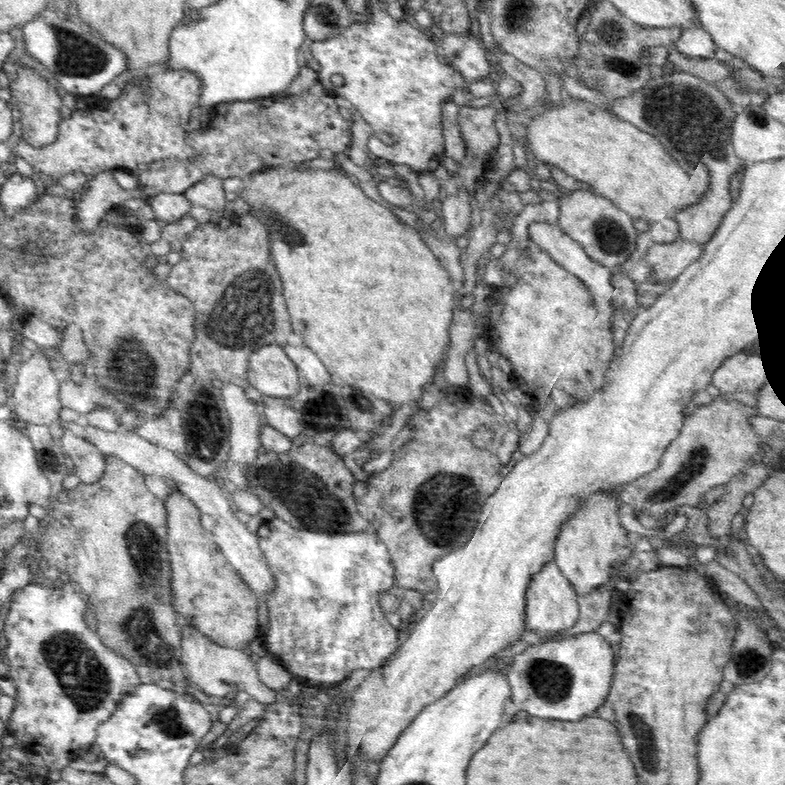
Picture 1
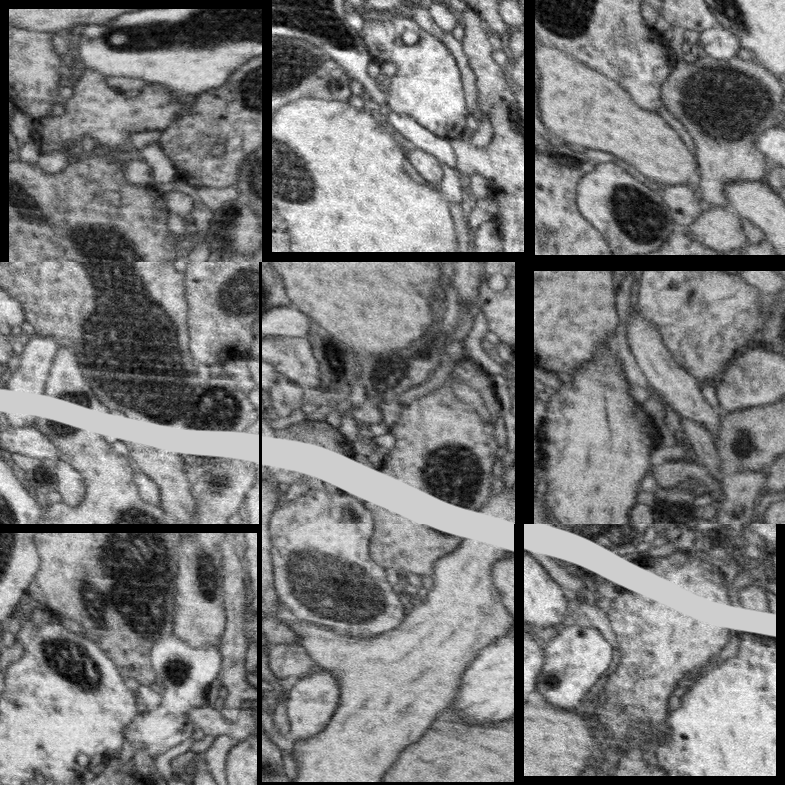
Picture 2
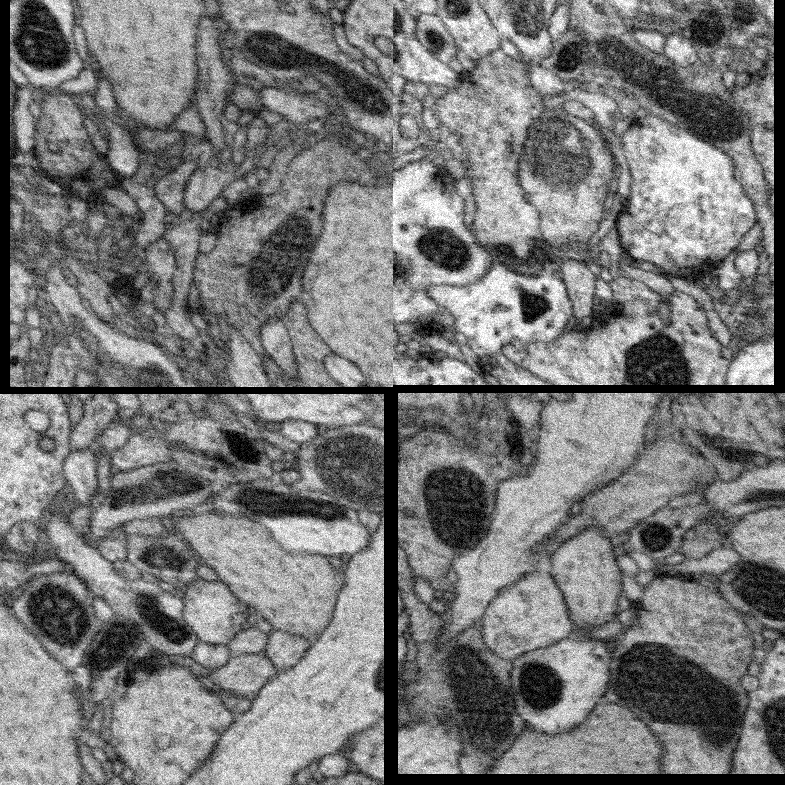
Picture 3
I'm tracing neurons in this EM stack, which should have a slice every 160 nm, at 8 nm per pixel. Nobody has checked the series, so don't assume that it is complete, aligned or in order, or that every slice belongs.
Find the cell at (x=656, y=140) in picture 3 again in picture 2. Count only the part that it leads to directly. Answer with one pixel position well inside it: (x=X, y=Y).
(x=321, y=536)

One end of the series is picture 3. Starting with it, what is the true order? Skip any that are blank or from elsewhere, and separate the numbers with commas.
3, 1, 2

